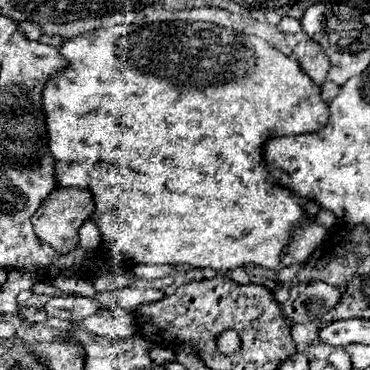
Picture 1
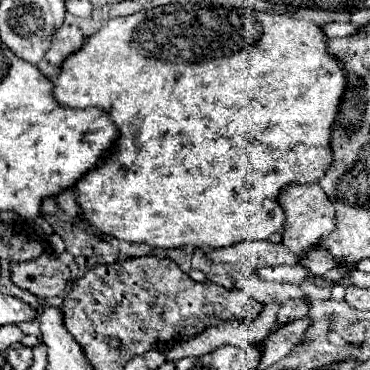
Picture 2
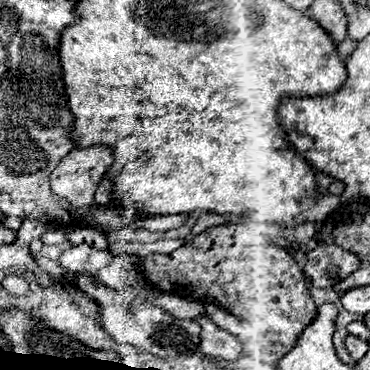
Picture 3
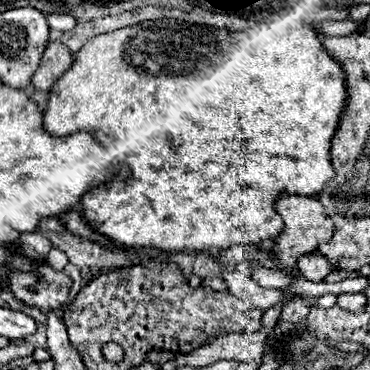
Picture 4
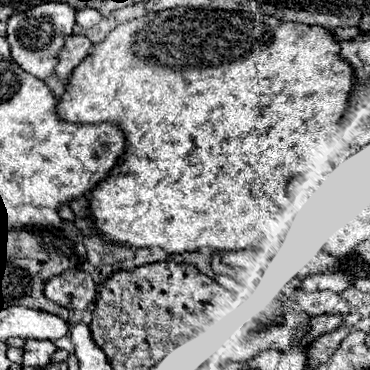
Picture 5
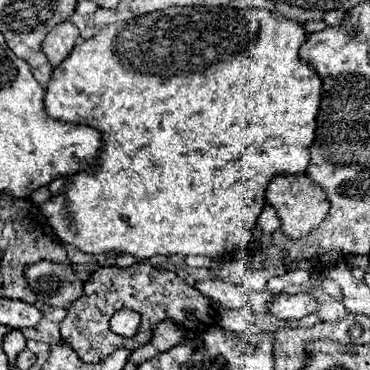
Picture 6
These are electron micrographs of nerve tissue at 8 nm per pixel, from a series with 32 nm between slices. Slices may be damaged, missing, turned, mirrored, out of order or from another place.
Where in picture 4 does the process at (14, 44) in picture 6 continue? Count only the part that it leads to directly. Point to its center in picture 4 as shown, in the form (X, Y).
(15, 42)

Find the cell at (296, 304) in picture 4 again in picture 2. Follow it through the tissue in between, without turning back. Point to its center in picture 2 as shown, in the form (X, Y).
(298, 309)

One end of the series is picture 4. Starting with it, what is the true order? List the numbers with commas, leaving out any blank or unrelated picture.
4, 2, 5, 3, 1, 6

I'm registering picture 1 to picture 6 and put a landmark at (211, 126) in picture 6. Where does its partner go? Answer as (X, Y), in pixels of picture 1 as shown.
(155, 135)

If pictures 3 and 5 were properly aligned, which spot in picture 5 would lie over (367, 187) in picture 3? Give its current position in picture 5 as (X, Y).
(32, 211)

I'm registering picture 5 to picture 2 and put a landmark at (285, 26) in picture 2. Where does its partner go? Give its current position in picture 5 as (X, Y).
(299, 29)

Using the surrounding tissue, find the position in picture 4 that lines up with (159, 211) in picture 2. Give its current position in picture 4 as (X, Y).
(162, 217)

